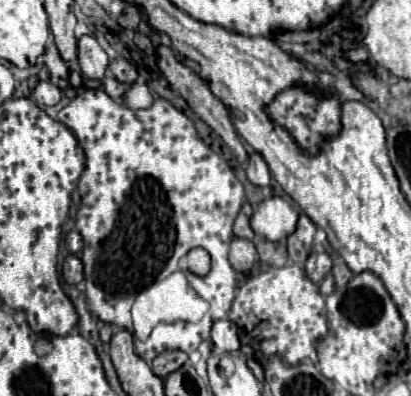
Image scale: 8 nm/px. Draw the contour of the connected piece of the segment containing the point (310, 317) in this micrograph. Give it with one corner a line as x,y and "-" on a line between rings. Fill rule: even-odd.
287,264
259,272
239,286
227,318
237,324
241,344
253,348
255,360
279,356
287,366
297,366
313,360
319,340
331,334
323,310
325,296
319,292
319,284
311,282
301,266

